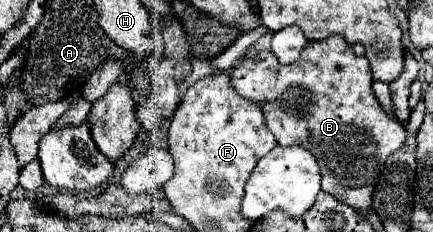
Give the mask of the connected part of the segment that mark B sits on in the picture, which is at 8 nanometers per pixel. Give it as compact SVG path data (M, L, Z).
M328 36L320 42L308 42L300 58L288 66L278 64L272 52L248 50L246 56L232 68L230 86L240 96L260 104L266 116L266 126L276 136L280 146L304 144L310 148L322 170L324 192L332 194L358 212L366 212L372 206L374 184L384 170L386 158L394 154L406 140L406 130L398 120L386 114L376 94L372 92L372 72L368 60L364 56L356 56L352 46L342 36Z

